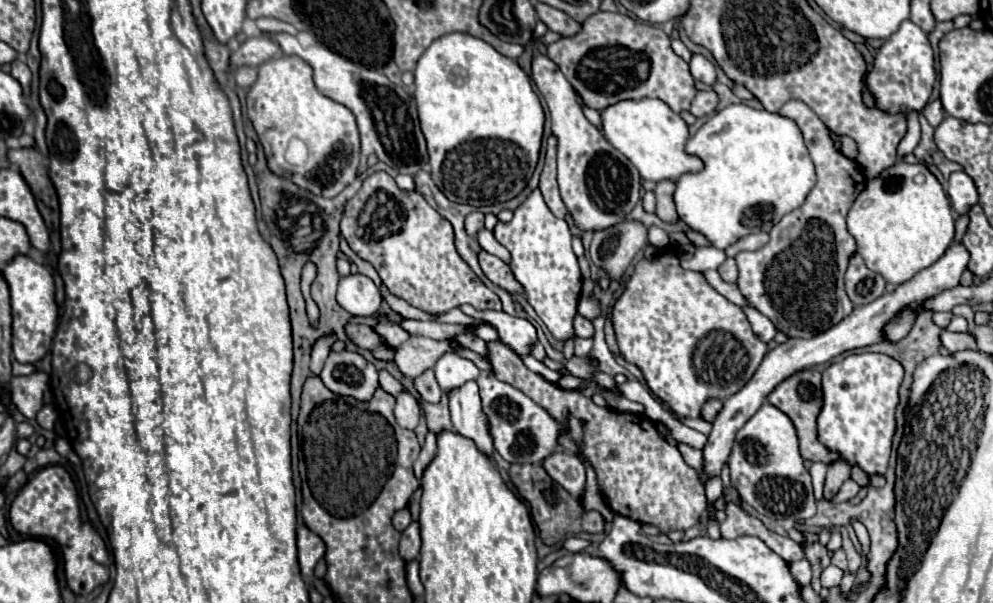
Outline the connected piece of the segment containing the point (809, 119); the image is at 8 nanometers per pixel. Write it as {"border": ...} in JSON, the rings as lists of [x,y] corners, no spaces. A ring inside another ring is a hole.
{"border":[[[790,100],[778,114],[798,124],[818,182],[804,206],[786,214],[772,228],[770,242],[764,248],[736,256],[736,284],[748,304],[774,322],[778,332],[784,332],[788,338],[812,338],[838,324],[854,308],[844,290],[844,272],[850,256],[856,252],[856,242],[846,228],[846,214],[854,198],[864,190],[866,178],[854,160],[834,148],[828,128],[804,102]]]}

